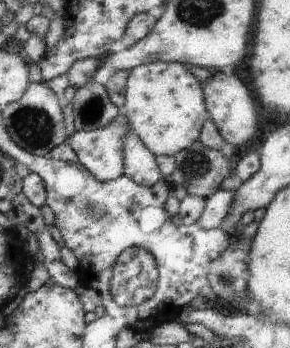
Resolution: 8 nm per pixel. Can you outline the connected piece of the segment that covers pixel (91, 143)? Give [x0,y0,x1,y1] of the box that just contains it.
[68,115,130,182]

